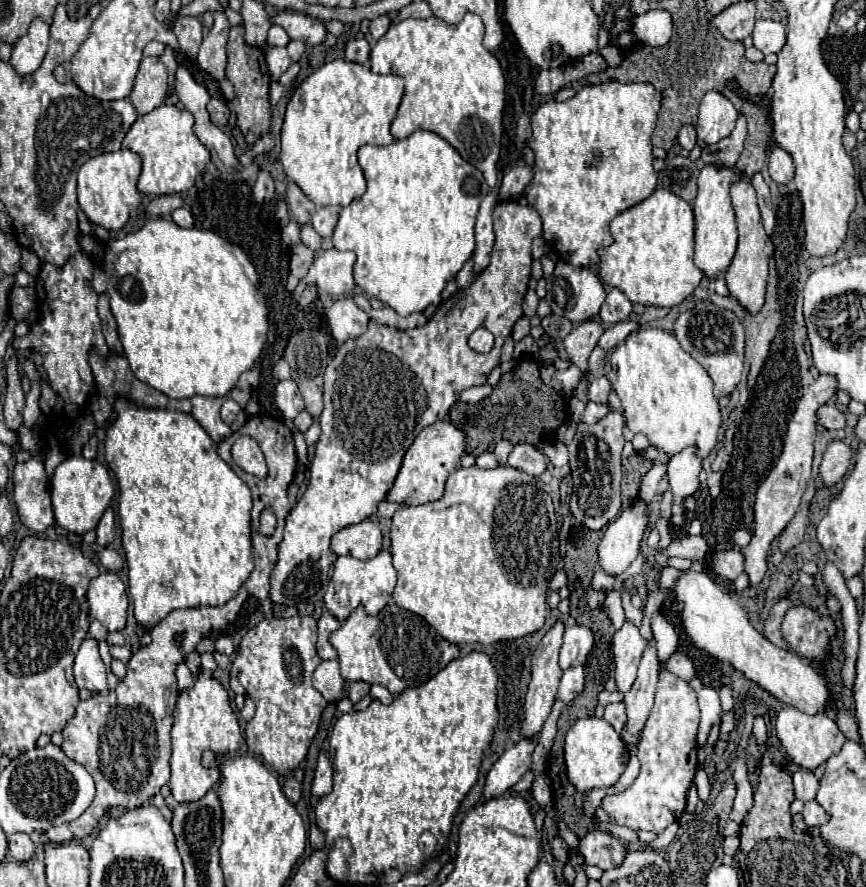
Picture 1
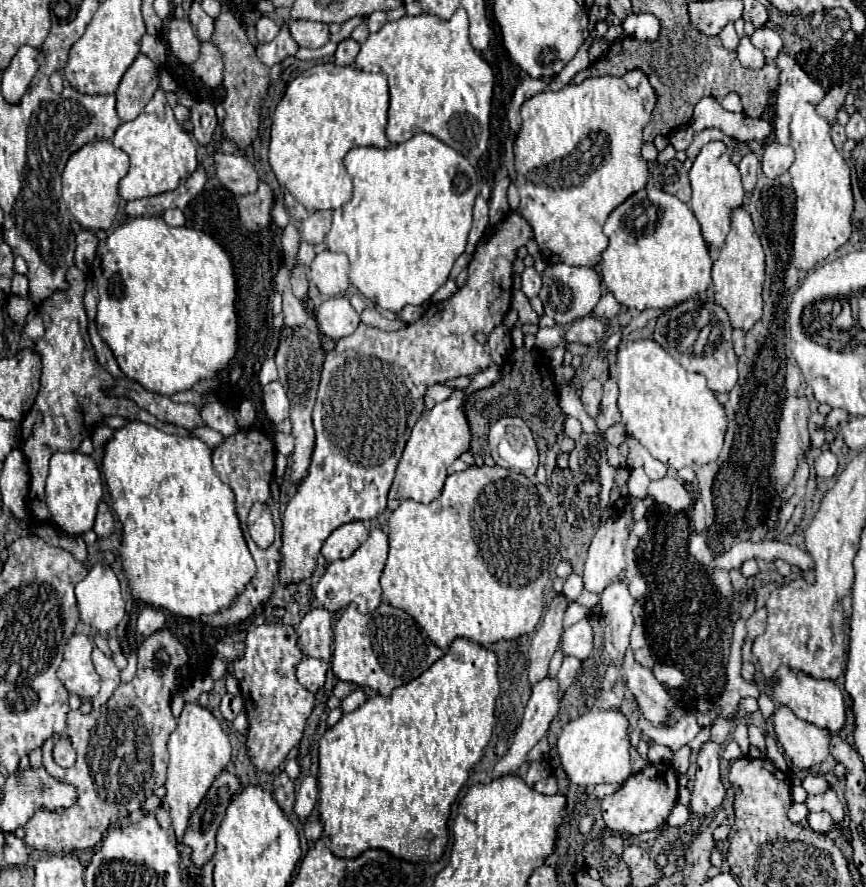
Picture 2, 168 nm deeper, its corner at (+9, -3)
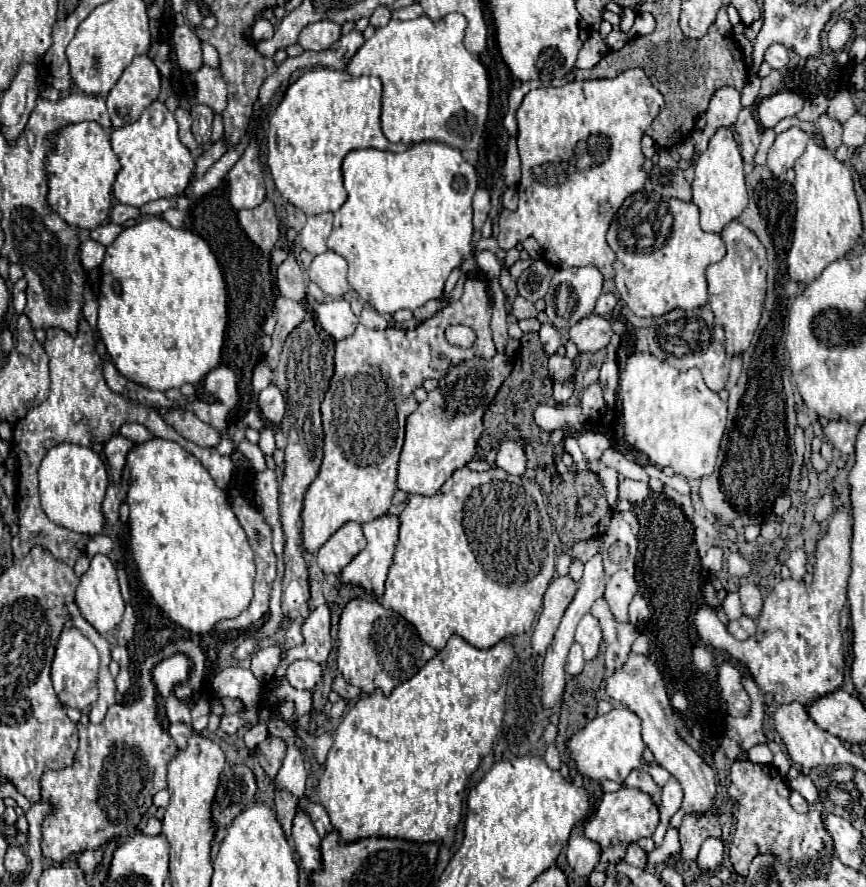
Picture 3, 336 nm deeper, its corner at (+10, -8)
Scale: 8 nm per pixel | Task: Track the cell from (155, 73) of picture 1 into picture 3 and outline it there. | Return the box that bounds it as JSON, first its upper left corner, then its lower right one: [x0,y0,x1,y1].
[106,56,160,128]

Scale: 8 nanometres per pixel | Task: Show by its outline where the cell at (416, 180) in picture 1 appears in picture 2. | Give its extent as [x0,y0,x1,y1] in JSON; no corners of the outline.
[325,133,480,313]

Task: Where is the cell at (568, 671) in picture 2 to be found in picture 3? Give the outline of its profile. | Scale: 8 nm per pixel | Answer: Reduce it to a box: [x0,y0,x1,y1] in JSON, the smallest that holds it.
[566,642,584,678]

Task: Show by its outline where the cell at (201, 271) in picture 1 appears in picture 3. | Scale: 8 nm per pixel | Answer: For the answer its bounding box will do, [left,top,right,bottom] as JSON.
[98,218,226,392]

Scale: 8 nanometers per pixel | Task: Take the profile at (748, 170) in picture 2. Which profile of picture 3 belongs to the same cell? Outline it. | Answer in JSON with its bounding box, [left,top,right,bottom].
[734,108,760,164]

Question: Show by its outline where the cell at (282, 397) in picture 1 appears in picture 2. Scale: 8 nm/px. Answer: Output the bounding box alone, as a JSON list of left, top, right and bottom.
[263,381,289,425]

